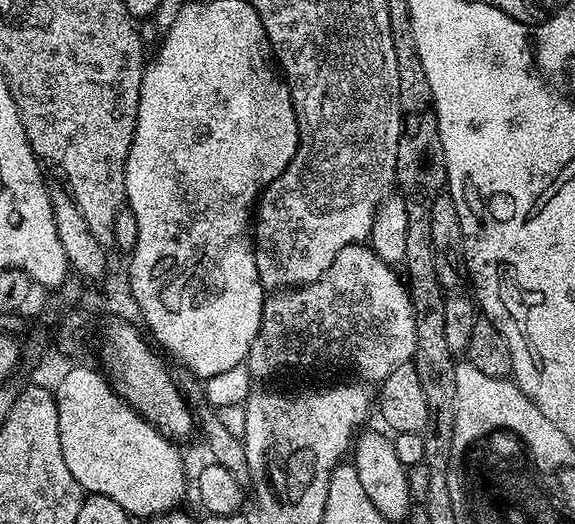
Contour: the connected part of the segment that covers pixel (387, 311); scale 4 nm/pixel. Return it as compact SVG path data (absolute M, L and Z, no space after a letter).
M355 245L353 247L345 247L340 249L340 253L336 253L336 261L332 261L332 265L321 279L317 279L315 283L309 283L306 287L295 287L293 289L282 289L265 300L262 305L262 320L260 321L260 333L256 337L256 341L252 343L250 354L246 357L245 366L248 368L251 376L255 380L266 379L269 375L274 375L277 371L282 371L285 367L314 367L317 363L331 363L334 367L354 367L354 371L359 380L363 384L374 385L381 384L382 380L388 377L388 373L392 373L392 369L400 369L400 365L411 362L416 349L416 321L412 317L412 301L410 300L410 289L406 286L403 276L398 275L391 264L386 263L374 248L369 245Z

